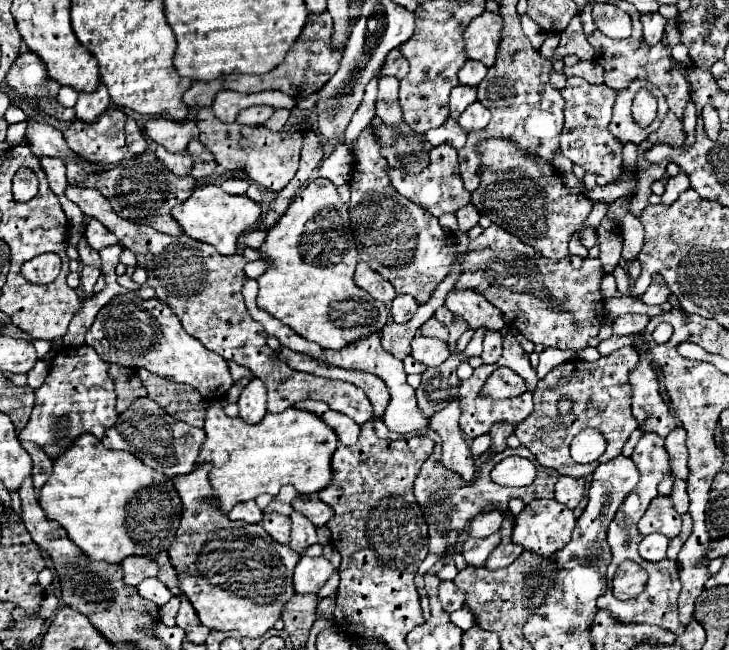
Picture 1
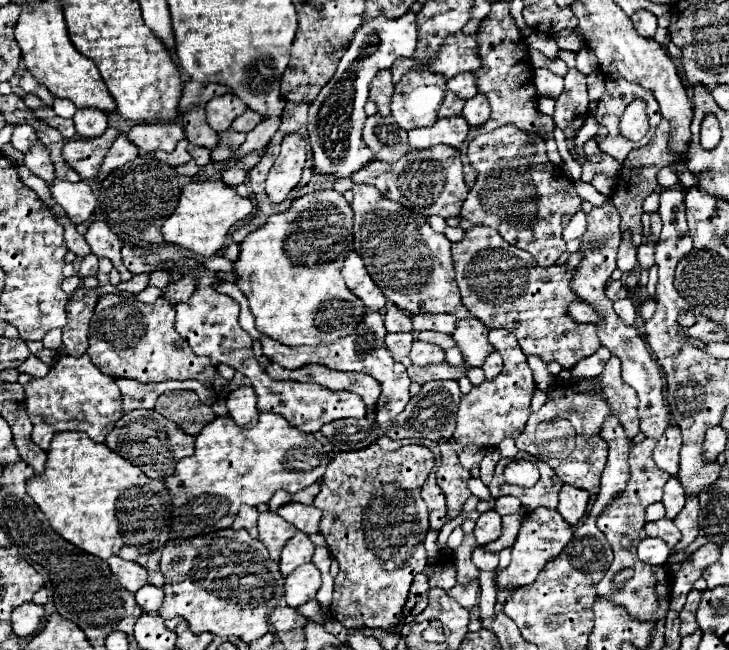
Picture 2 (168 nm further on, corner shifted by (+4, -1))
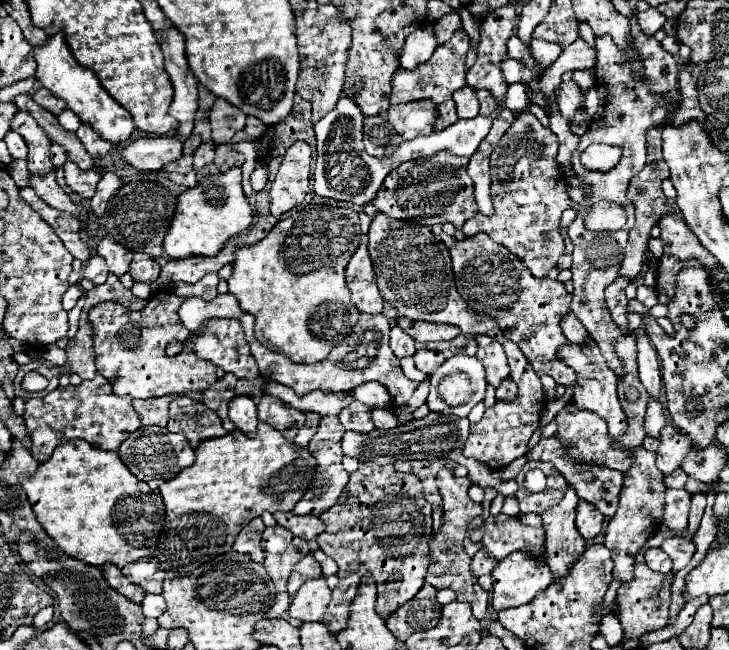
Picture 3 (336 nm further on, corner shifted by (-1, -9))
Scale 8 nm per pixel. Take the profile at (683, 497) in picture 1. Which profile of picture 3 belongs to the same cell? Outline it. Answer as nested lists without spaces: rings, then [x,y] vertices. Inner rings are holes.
[[[667,490],[663,524],[669,530],[685,530],[687,528],[689,502],[691,502],[691,494],[689,492],[685,492],[685,490]]]

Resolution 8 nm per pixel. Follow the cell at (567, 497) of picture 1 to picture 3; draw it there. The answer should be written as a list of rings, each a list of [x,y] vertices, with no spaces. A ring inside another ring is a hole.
[[[579,500],[579,504],[577,504],[577,528],[579,528],[583,538],[595,538],[601,532],[603,520],[605,520],[605,516],[601,516],[601,512],[597,512],[597,508],[593,508],[593,504]]]

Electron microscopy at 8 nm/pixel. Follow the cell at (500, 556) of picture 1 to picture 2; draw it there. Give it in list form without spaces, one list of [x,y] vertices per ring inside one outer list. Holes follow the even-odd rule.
[[[476,546],[472,550],[472,562],[478,570],[496,570],[498,568],[498,554],[484,550],[484,546]]]

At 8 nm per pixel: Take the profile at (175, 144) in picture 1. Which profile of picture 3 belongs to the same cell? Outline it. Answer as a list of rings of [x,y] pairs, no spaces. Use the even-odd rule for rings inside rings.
[[[153,136],[153,138],[139,138],[129,146],[125,146],[123,158],[137,170],[159,170],[167,162],[179,160],[181,150],[183,142],[177,140],[177,136]]]

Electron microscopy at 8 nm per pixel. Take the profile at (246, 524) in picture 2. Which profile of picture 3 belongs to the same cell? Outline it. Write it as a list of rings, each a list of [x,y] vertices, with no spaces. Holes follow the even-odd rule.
[[[253,518],[247,526],[243,526],[239,536],[235,538],[233,550],[251,554],[251,558],[255,562],[263,562],[263,558],[265,558],[263,548],[261,548],[261,534],[263,534],[263,530],[265,530],[263,520],[261,518]]]

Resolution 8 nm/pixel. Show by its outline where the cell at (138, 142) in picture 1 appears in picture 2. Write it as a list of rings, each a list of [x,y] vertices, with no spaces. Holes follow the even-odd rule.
[[[120,134],[118,140],[108,150],[106,158],[102,160],[102,166],[100,166],[100,172],[96,176],[96,182],[102,182],[104,178],[108,178],[110,172],[114,172],[116,168],[124,166],[126,162],[132,162],[136,156],[138,156],[138,148],[132,142],[128,142],[128,138],[124,134]]]

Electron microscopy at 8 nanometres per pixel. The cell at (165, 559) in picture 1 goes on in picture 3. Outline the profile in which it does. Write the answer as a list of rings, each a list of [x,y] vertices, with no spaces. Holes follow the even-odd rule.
[[[143,558],[137,562],[131,562],[123,568],[123,574],[133,580],[135,584],[141,584],[141,588],[145,592],[153,592],[153,594],[161,594],[163,580],[165,580],[165,572],[161,572],[157,560],[153,558]]]

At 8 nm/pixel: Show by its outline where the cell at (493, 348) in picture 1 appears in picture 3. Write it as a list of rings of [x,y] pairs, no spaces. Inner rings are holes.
[[[511,378],[501,380],[501,384],[497,386],[497,400],[513,400],[517,394],[517,386]]]

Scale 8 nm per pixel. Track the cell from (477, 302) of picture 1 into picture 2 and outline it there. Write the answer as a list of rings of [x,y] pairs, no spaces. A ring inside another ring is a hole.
[[[472,316],[458,320],[456,332],[452,334],[452,338],[456,340],[456,346],[464,352],[466,364],[470,368],[482,366],[486,356],[494,352],[494,346],[488,342],[486,324],[482,324],[480,320],[476,320]]]

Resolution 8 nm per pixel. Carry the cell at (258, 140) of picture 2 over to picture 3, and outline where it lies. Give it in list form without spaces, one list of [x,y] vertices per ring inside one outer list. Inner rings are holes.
[[[233,166],[223,174],[201,178],[195,188],[189,188],[179,196],[177,212],[163,240],[163,248],[173,260],[191,256],[217,256],[225,242],[247,230],[251,222],[253,212],[241,190],[241,168]]]

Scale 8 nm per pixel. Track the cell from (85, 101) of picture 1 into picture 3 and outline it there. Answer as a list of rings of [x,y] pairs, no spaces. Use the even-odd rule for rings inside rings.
[[[81,124],[81,128],[75,132],[79,136],[79,140],[83,142],[85,150],[93,156],[93,158],[101,158],[105,156],[113,144],[109,144],[107,140],[101,140],[101,136],[97,136],[97,132],[93,132],[93,128],[89,128],[87,124]]]

